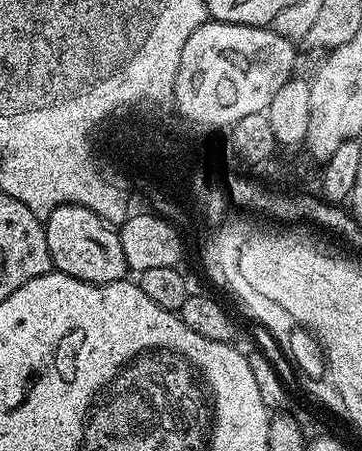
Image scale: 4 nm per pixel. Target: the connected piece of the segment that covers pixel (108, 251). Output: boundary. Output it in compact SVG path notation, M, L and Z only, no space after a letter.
M62 203L46 216L45 226L54 270L86 283L118 283L128 278L129 268L125 261L125 249L121 249L118 230L93 213L93 209L76 203Z

